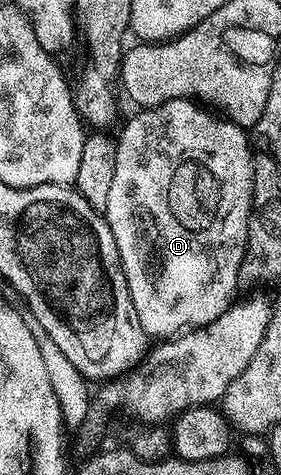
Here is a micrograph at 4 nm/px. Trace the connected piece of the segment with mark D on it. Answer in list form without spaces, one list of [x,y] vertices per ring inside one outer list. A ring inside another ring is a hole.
[[[171,99],[171,100],[170,100],[170,101],[166,101],[166,102],[165,102],[165,103],[163,103],[163,104],[162,104],[162,105],[158,105],[158,106],[157,106],[157,107],[146,107],[146,108],[143,108],[143,109],[140,109],[140,110],[137,110],[137,111],[136,111],[136,112],[135,112],[135,113],[136,113],[136,114],[137,114],[137,115],[136,115],[136,116],[134,116],[134,117],[133,117],[133,119],[132,119],[132,120],[130,120],[130,121],[129,121],[129,123],[128,123],[128,124],[126,124],[126,125],[125,125],[125,127],[124,127],[124,132],[122,132],[122,133],[121,133],[121,135],[120,135],[120,141],[119,141],[119,139],[118,139],[118,142],[117,142],[117,143],[116,143],[116,144],[115,144],[115,146],[116,146],[116,160],[115,160],[115,161],[114,161],[114,181],[113,181],[113,182],[112,182],[112,183],[111,183],[111,184],[110,184],[110,198],[109,198],[109,199],[108,199],[108,200],[107,200],[107,201],[106,201],[106,209],[105,209],[105,210],[104,210],[104,212],[102,212],[102,214],[103,214],[103,216],[104,216],[104,218],[105,218],[105,219],[107,219],[107,221],[108,221],[108,224],[109,224],[109,225],[110,225],[110,229],[111,229],[111,230],[112,230],[112,232],[113,232],[113,233],[114,233],[114,237],[115,237],[115,238],[116,238],[116,244],[117,244],[117,245],[118,245],[118,253],[119,253],[119,254],[120,254],[120,260],[121,260],[121,261],[122,261],[122,269],[123,269],[123,270],[124,270],[124,272],[125,272],[125,273],[126,273],[126,285],[127,285],[127,286],[128,286],[128,288],[129,288],[129,289],[130,289],[130,301],[134,301],[134,313],[138,313],[138,321],[139,321],[139,322],[140,322],[140,324],[141,324],[141,325],[142,325],[142,329],[143,329],[143,330],[144,330],[144,334],[145,334],[145,335],[147,335],[147,336],[149,336],[149,337],[155,337],[155,335],[157,335],[157,336],[156,336],[156,337],[155,337],[155,338],[156,338],[156,339],[157,339],[157,340],[160,340],[160,341],[163,341],[163,340],[165,340],[165,339],[167,339],[167,338],[169,338],[169,337],[175,337],[175,336],[177,336],[177,335],[179,335],[179,334],[181,334],[181,333],[183,333],[183,332],[185,332],[185,331],[191,331],[191,330],[192,330],[192,328],[194,328],[194,327],[205,327],[205,325],[206,325],[206,324],[208,324],[208,323],[209,323],[209,322],[210,322],[210,321],[214,321],[214,320],[215,320],[215,319],[217,319],[217,318],[218,318],[218,317],[222,317],[222,313],[226,313],[226,309],[227,309],[227,308],[228,308],[228,307],[231,307],[231,306],[232,306],[232,304],[233,304],[233,302],[234,302],[234,300],[235,300],[235,299],[236,299],[236,298],[237,298],[237,295],[236,295],[236,282],[238,282],[238,281],[239,281],[239,279],[240,279],[240,271],[241,271],[241,275],[242,275],[242,268],[243,268],[243,267],[244,267],[244,252],[245,252],[245,251],[247,251],[247,250],[248,250],[248,214],[250,214],[250,212],[252,212],[252,148],[251,148],[251,146],[250,146],[250,135],[249,135],[249,132],[248,132],[248,131],[247,131],[247,130],[245,130],[245,128],[242,128],[242,127],[240,127],[240,126],[238,126],[238,125],[237,125],[237,123],[234,123],[234,122],[232,122],[232,120],[231,120],[231,119],[226,119],[226,118],[223,118],[223,117],[221,117],[221,116],[220,116],[220,115],[219,115],[219,114],[216,114],[216,113],[213,113],[213,112],[212,112],[212,111],[211,111],[211,110],[208,110],[208,109],[205,109],[205,108],[204,108],[204,107],[203,107],[203,106],[201,106],[201,104],[200,104],[200,103],[199,103],[199,102],[196,102],[196,101],[193,101],[193,100],[191,100],[191,99]]]

